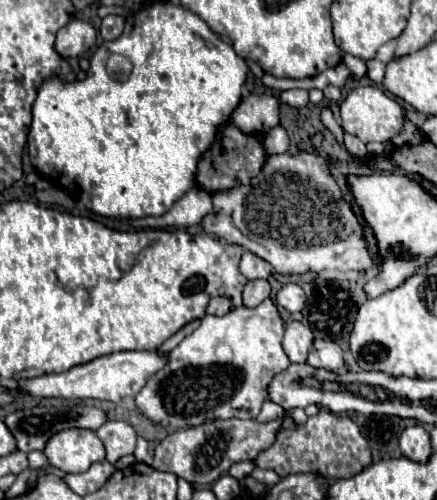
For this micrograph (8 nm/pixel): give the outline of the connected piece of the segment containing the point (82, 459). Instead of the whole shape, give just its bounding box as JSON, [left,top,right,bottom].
[44,428,104,472]

